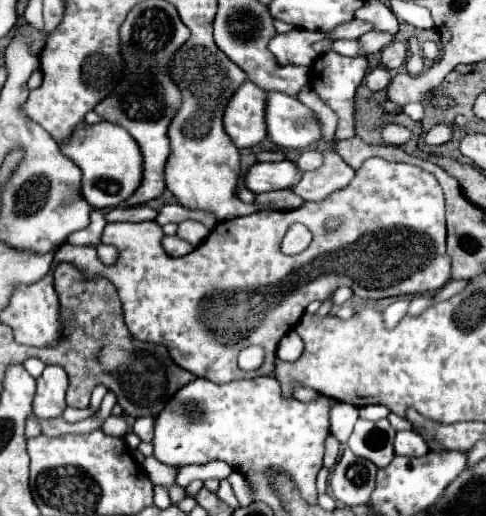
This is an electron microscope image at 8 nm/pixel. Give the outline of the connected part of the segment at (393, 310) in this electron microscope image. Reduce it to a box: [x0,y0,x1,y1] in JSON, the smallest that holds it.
[381,299,409,327]

